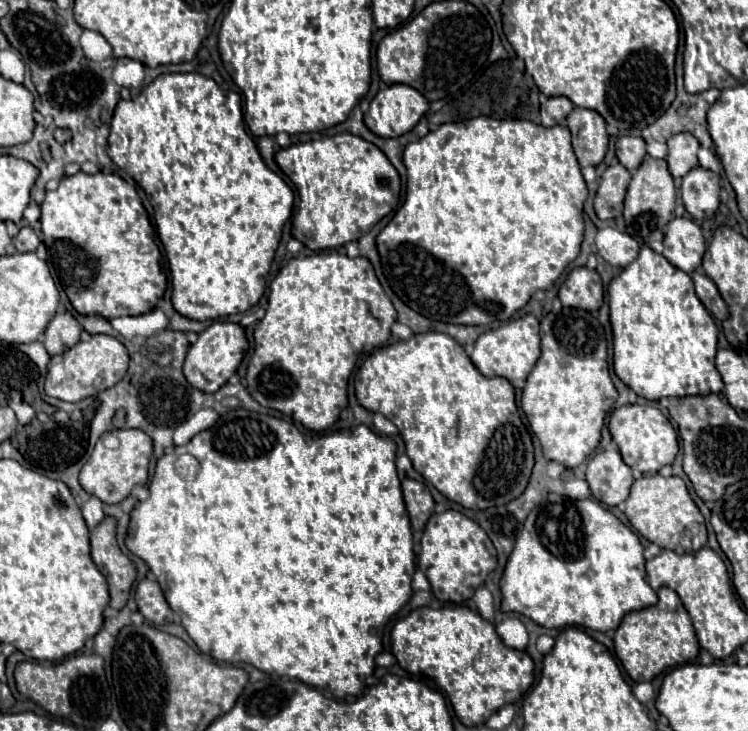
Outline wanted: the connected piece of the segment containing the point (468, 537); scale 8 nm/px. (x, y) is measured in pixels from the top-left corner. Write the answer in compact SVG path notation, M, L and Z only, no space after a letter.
M446 510L442 514L432 514L424 528L418 568L426 574L434 596L440 602L462 604L470 600L480 588L488 574L496 568L496 548L488 534L462 512Z

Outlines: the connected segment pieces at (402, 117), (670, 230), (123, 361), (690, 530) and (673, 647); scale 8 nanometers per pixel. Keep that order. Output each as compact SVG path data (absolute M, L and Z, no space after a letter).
M392 84L374 96L368 112L364 114L364 122L374 134L396 138L410 132L428 106L428 100L412 86Z
M674 218L664 234L664 256L682 272L694 272L702 264L706 242L698 224L690 218Z
M82 331L80 341L74 348L51 357L44 382L45 393L64 402L80 402L120 382L128 370L128 362L130 362L128 350L118 338L102 334L96 336Z
M654 474L654 476L644 476L642 480L634 480L630 496L626 500L624 514L646 540L679 554L696 552L708 540L704 516L694 504L686 488L686 482L680 476L664 478L660 474Z
M660 588L658 598L660 600L656 606L626 614L614 636L616 656L620 658L624 670L634 682L654 680L664 670L694 660L700 652L692 620L680 596L670 588Z

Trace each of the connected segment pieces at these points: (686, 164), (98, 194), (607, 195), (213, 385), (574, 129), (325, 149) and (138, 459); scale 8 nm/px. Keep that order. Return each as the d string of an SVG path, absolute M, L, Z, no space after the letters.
M680 132L668 138L668 168L674 178L688 174L688 170L698 166L698 140L690 132Z
M78 172L66 176L56 190L46 192L40 222L50 262L54 264L60 284L78 314L100 316L106 320L118 316L140 316L154 310L156 302L164 296L168 278L162 252L154 240L152 222L142 200L138 206L136 187L130 186L118 174Z
M622 164L606 168L600 178L600 188L594 200L594 210L600 220L612 220L622 216L622 202L630 178L630 172Z
M212 322L198 336L198 342L190 346L190 350L186 354L186 362L184 362L184 376L198 390L216 392L238 370L240 362L246 356L248 346L250 344L248 344L246 332L244 332L244 328L240 324L236 324L236 322Z
M574 108L568 116L572 146L580 166L598 166L608 150L606 122L596 110Z
M344 132L331 138L323 136L314 142L288 146L276 154L276 162L280 170L292 180L292 184L298 188L300 194L298 214L292 220L292 236L302 244L306 244L310 250L332 250L352 240L358 240L376 222L380 222L388 212L392 212L398 206L400 178L396 168L390 164L390 160L378 146L366 142L360 136Z
M112 430L112 432L106 432L98 440L90 460L87 460L82 472L80 472L82 488L88 494L94 494L96 498L100 498L106 504L122 502L130 494L132 486L146 484L152 450L154 450L152 438L142 430Z

